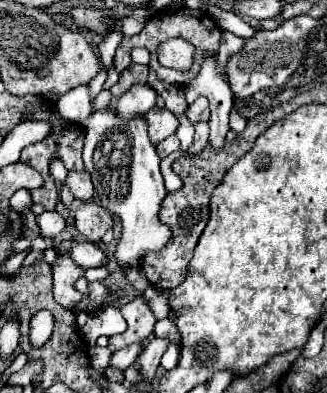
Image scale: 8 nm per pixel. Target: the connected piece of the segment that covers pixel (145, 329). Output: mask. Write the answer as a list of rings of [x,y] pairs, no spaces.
[[[137,297],[133,301],[125,303],[121,307],[121,313],[127,319],[129,327],[127,327],[125,333],[109,337],[109,345],[107,345],[109,351],[117,351],[117,349],[127,347],[131,343],[141,343],[143,345],[145,339],[153,333],[153,327],[155,327],[155,321],[157,321],[153,317],[151,309],[147,307],[147,303],[145,303],[143,297]]]

